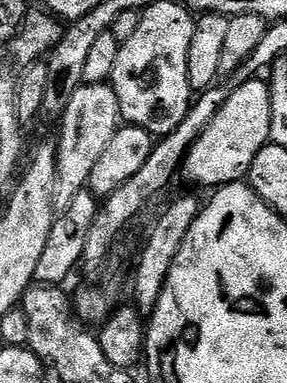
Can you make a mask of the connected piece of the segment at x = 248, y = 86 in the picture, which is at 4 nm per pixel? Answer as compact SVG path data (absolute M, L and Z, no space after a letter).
M252 80L235 86L225 100L225 104L209 120L201 136L183 158L181 163L182 177L196 182L199 186L218 188L230 182L242 182L247 177L253 164L253 156L271 141L269 136L269 96L271 87L266 81Z

